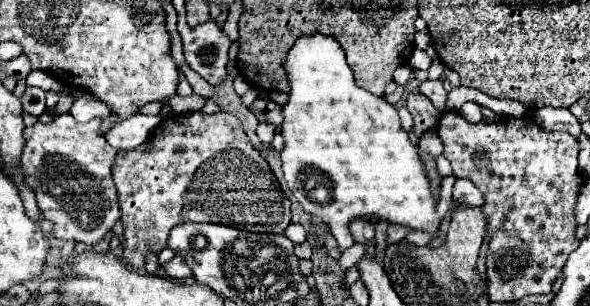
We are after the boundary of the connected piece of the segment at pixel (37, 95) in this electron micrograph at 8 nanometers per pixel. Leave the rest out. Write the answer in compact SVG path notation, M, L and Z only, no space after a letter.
M26 86L22 98L22 110L32 114L32 116L40 116L46 110L46 102L44 102L44 90L34 88L34 86Z

